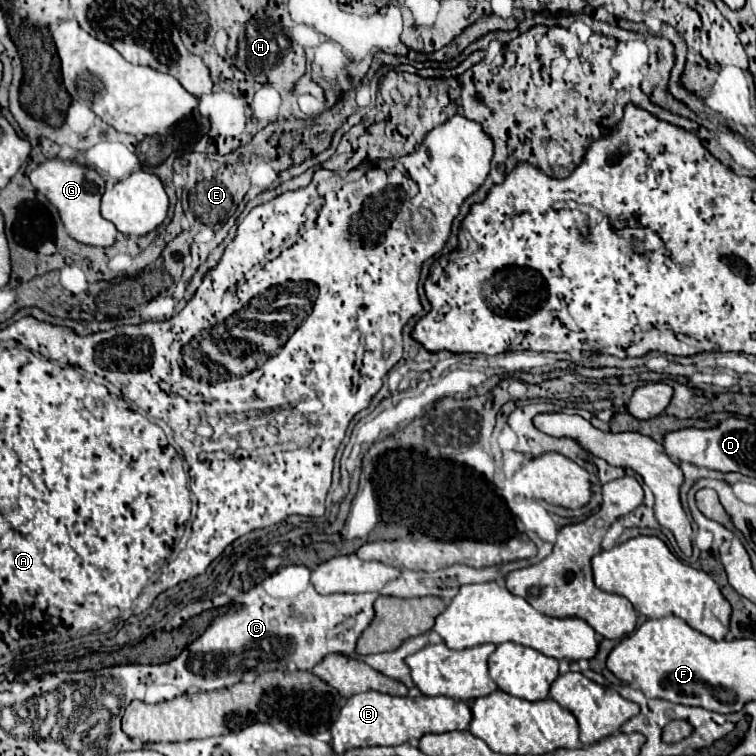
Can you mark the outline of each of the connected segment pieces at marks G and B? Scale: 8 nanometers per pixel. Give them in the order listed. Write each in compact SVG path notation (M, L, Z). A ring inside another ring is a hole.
M50 159L46 163L40 163L30 173L30 181L38 193L42 193L46 199L50 199L50 203L54 203L72 239L84 245L94 245L94 247L110 247L116 241L116 235L118 235L116 227L110 221L102 219L100 215L100 197L104 193L104 181L96 171L80 163Z
M366 691L350 697L348 703L340 709L336 723L330 729L332 749L336 753L344 753L368 745L402 745L412 737L420 739L426 733L468 729L470 719L472 719L472 711L468 703L456 701L452 697L420 695L416 699L410 699L410 697L392 697L378 691Z

